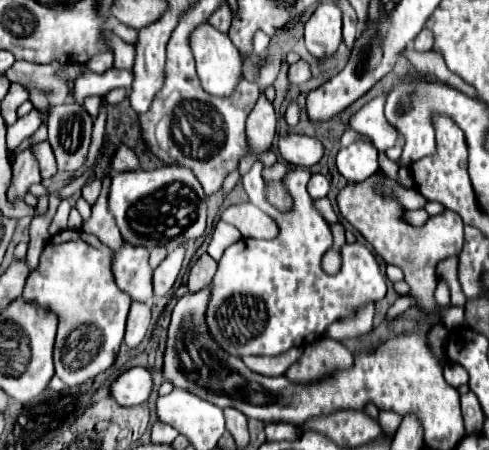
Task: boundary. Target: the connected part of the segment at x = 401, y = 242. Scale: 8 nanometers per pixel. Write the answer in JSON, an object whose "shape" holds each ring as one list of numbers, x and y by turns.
{"shape":[[375,173,373,177,365,179,363,183,349,183,345,189,339,191,337,203,343,213,343,217,373,245,373,249,389,263,397,265,405,273,405,281,411,287,411,293,417,303,425,311,437,309,433,291,437,287,437,275,435,267,439,261,447,259,449,255,459,255,463,247,463,219,455,213,445,209,443,213,429,217,429,221,423,227,411,227,403,221,403,207,387,197,381,197,373,191,373,185,377,183,381,173]]}

